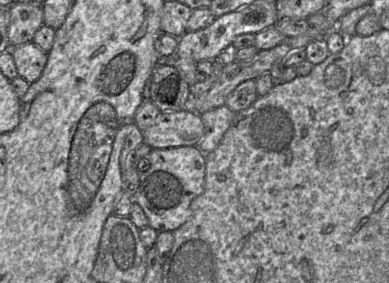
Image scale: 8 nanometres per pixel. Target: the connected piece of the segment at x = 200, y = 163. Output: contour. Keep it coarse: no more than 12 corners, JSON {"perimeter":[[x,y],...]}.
{"perimeter":[[198,146],[152,149],[134,198],[173,232],[205,188]]}

